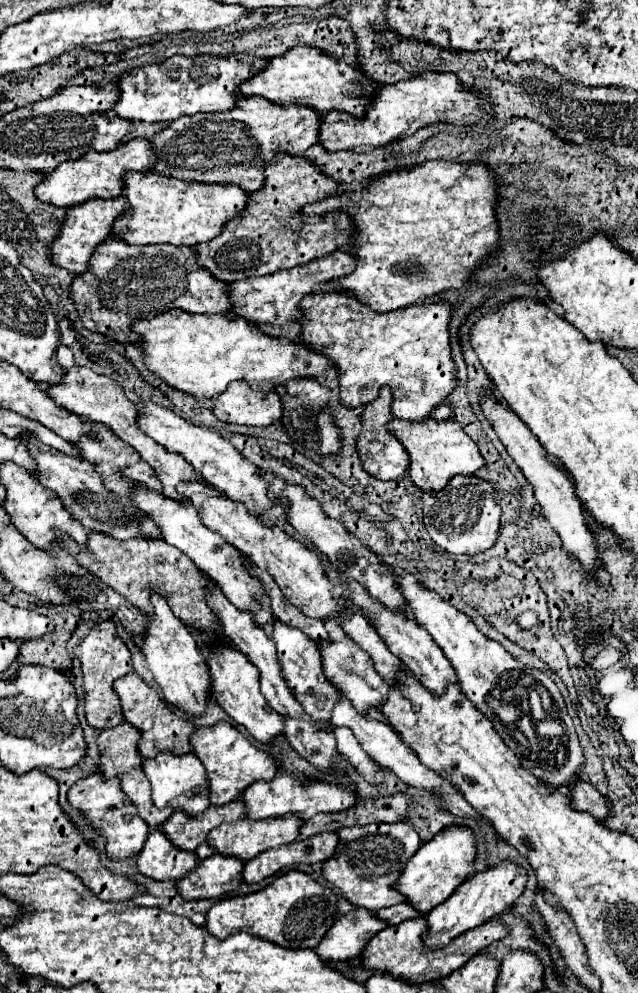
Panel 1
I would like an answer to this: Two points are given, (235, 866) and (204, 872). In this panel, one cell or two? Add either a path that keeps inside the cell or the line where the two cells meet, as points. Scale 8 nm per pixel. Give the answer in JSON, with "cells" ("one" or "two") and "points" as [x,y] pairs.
{"cells":"one","points":[[224,876]]}

